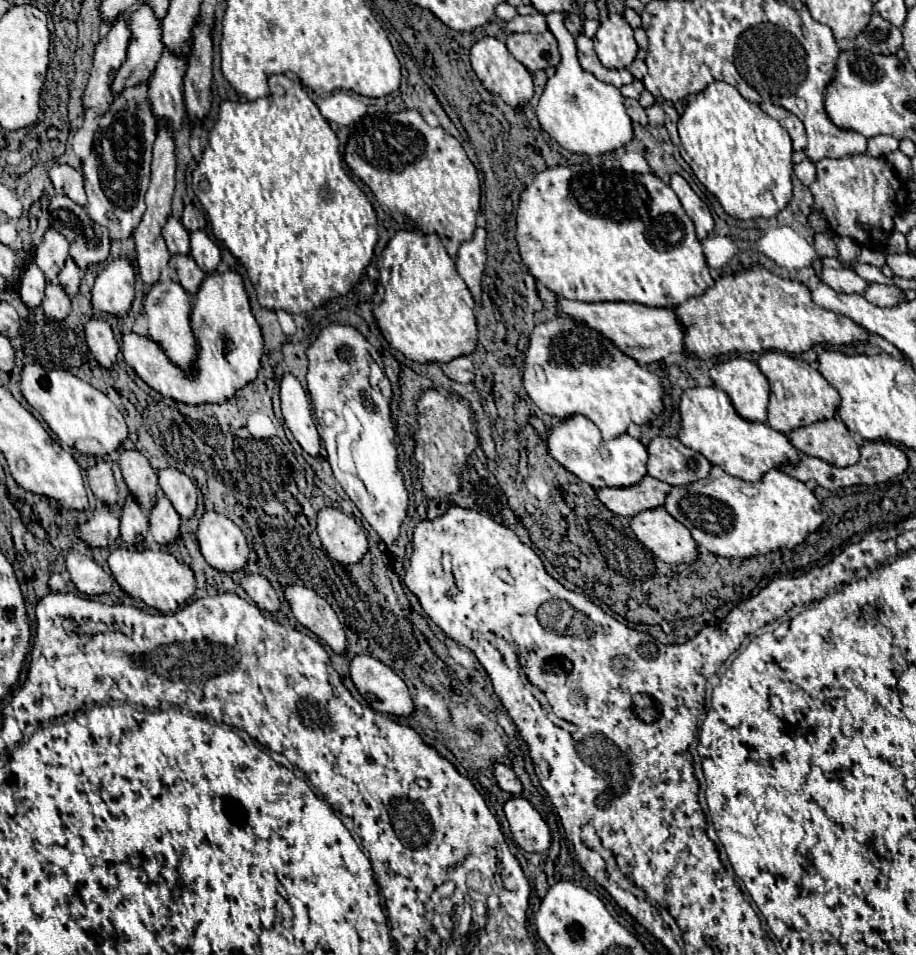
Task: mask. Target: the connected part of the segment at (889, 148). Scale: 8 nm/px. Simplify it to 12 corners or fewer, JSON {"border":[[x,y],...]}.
{"border":[[892,136],[868,140],[868,156],[888,156],[898,150]]}

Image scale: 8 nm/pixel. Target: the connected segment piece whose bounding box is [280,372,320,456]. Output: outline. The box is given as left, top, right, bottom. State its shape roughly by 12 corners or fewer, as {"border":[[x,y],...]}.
{"border":[[290,372],[280,382],[282,416],[310,456],[320,436],[302,384]]}

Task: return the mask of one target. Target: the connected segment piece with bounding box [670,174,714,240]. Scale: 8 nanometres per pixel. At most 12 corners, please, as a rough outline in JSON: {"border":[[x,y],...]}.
{"border":[[672,176],[670,188],[694,222],[698,240],[714,228],[708,206],[688,182]]}

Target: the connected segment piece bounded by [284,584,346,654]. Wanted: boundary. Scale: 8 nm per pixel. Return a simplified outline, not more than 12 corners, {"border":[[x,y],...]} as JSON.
{"border":[[286,586],[294,618],[336,654],[346,646],[332,606],[312,588]]}

